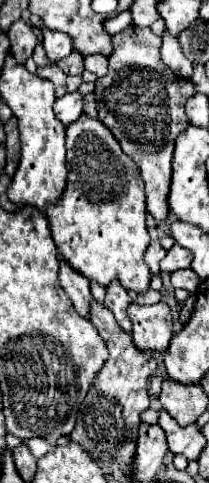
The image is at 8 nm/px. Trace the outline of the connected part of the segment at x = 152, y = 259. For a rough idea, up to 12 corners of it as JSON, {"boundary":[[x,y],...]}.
{"boundary":[[157,240],[149,244],[145,262],[153,274],[159,274],[159,262],[167,252]]}

